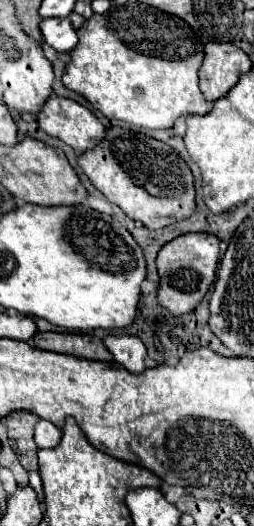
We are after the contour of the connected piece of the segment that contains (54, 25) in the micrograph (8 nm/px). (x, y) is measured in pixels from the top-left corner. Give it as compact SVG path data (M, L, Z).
M64 17L64 19L44 19L40 23L40 31L44 35L44 41L56 49L58 53L64 53L64 51L72 51L78 43L78 35L76 35L76 29L72 27L70 19Z

